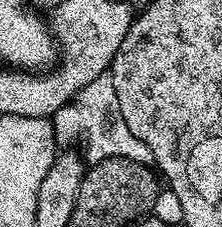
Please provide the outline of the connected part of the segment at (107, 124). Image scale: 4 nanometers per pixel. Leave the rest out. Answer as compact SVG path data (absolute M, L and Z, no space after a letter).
M109 71L96 75L88 87L81 89L73 99L52 118L54 122L54 140L59 146L70 147L76 137L82 140L81 152L92 157L95 162L106 157L123 157L124 159L152 162L152 151L132 131L128 131L128 123L124 123L124 115L120 112L120 99L116 99L116 87L112 83Z

